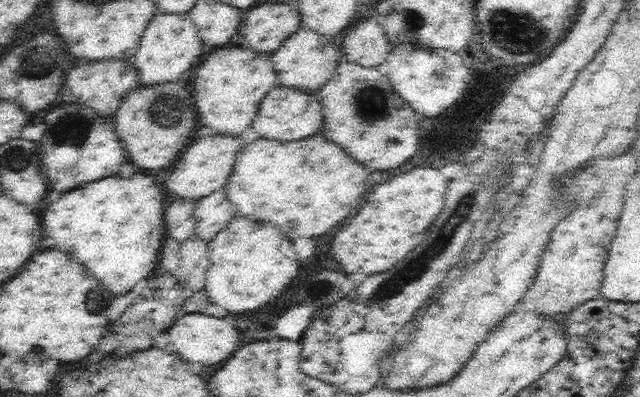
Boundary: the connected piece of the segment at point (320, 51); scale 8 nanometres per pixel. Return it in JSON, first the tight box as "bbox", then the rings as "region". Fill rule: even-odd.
{"bbox":[272,27,344,93],"region":[[[300,27],[298,31],[291,33],[272,55],[278,83],[288,85],[292,89],[310,91],[311,93],[322,88],[344,62],[342,49],[338,49],[328,37],[330,36],[322,35],[316,29],[304,27]]]}

